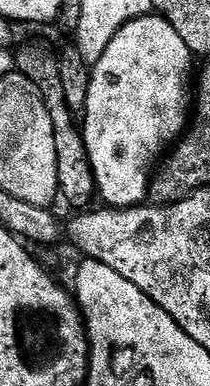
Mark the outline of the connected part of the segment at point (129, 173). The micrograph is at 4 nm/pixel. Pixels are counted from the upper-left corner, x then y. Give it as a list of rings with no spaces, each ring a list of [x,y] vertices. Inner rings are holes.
[[[144,16],[125,23],[113,36],[101,58],[91,66],[89,100],[87,112],[81,118],[81,131],[87,158],[95,174],[98,197],[103,197],[109,205],[135,206],[138,202],[148,201],[152,167],[164,157],[168,147],[189,125],[189,111],[193,106],[191,61],[193,61],[191,51],[166,18]]]

